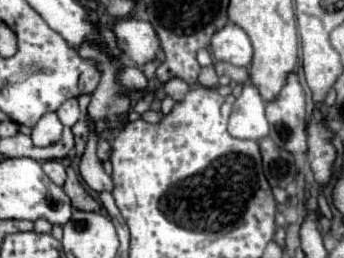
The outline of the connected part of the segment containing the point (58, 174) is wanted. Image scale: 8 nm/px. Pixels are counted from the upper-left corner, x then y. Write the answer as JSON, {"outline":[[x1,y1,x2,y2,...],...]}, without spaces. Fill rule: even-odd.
{"outline":[[43,161,41,163,45,175,55,183,55,185,63,185,65,183,65,167,61,161]]}

